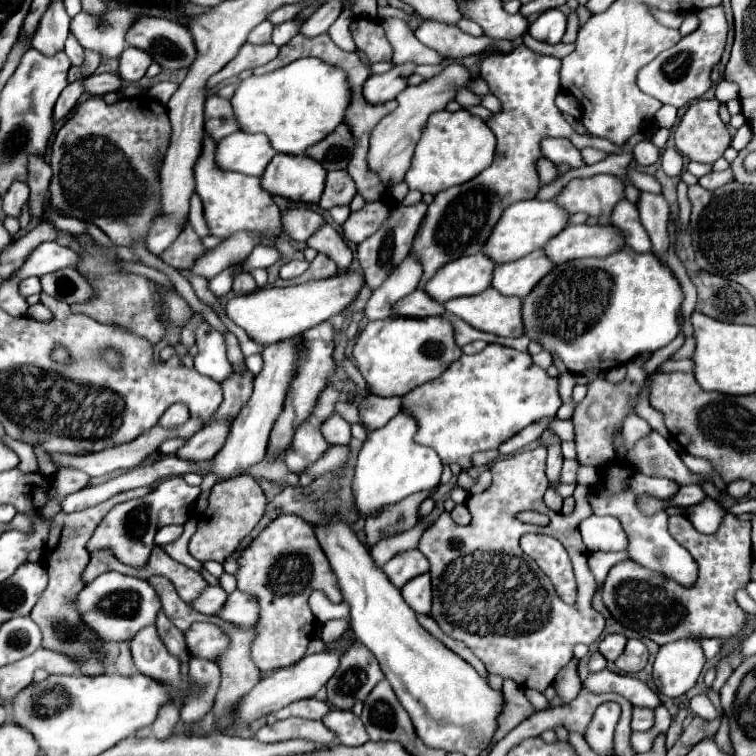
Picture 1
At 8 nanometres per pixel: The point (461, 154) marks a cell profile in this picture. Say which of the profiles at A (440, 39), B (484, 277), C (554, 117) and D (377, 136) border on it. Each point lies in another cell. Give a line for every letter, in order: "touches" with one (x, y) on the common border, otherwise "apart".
A: apart
B: apart
C: touches (483, 169)
D: touches (419, 139)

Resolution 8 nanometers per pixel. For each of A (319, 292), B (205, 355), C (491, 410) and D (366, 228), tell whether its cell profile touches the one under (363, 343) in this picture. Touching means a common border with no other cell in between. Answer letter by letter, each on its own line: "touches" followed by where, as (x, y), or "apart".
A: apart
B: apart
C: touches (433, 379)
D: apart

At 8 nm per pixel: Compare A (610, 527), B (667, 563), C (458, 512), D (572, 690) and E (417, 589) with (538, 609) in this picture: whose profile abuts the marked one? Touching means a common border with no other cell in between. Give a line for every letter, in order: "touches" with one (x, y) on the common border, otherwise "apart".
A: touches (581, 535)
B: touches (589, 501)
C: touches (459, 523)
D: touches (560, 669)
E: touches (431, 591)

